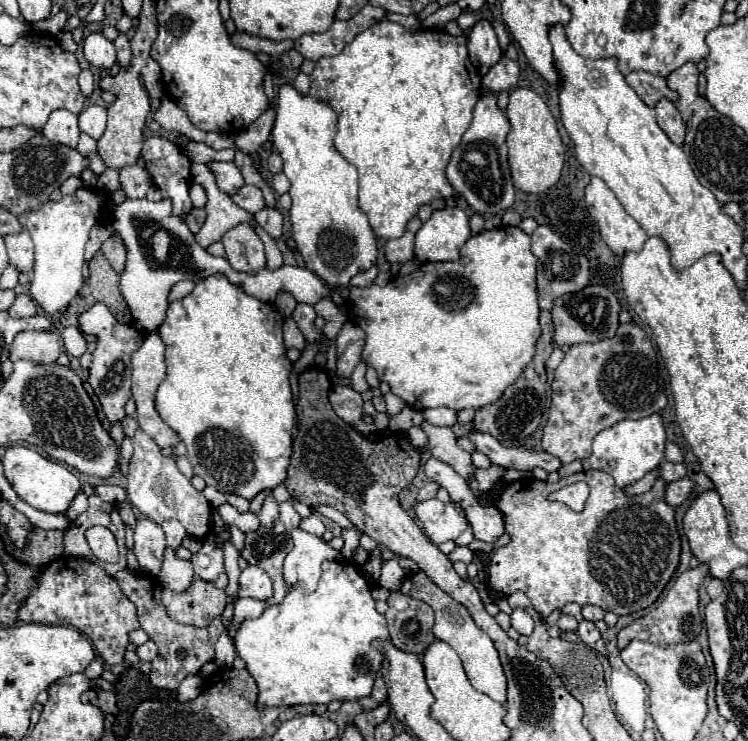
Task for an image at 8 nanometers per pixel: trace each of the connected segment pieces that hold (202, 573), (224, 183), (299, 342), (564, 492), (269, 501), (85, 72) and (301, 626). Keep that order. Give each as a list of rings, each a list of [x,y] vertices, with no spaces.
[[[207,535],[203,541],[203,547],[191,557],[191,563],[195,567],[195,575],[203,581],[215,581],[219,573],[223,571],[223,551],[215,545],[213,535]]]
[[[211,161],[207,163],[207,167],[211,169],[211,173],[215,175],[215,181],[217,181],[217,187],[223,191],[223,193],[235,193],[239,187],[243,187],[243,177],[241,177],[241,171],[237,169],[235,163],[223,163],[223,161]]]
[[[287,319],[287,321],[285,321],[285,325],[283,325],[283,339],[285,339],[285,347],[287,347],[287,349],[289,349],[289,347],[295,347],[295,349],[303,351],[305,345],[307,345],[303,333],[299,331],[299,327],[295,325],[293,319]]]
[[[583,481],[567,485],[567,487],[563,487],[559,491],[553,491],[549,495],[551,501],[561,501],[561,503],[569,505],[573,511],[581,511],[585,501],[587,501],[587,497],[589,497],[589,485],[585,485]]]
[[[269,495],[269,497],[265,499],[265,503],[263,503],[261,513],[259,513],[259,521],[261,521],[263,527],[271,529],[273,523],[277,521],[277,517],[279,517],[279,503]]]
[[[81,69],[79,73],[79,87],[85,95],[91,95],[93,91],[93,73],[89,69]]]
[[[325,561],[319,587],[313,593],[295,587],[285,595],[279,605],[271,605],[257,619],[247,619],[235,631],[233,643],[237,653],[247,663],[247,671],[253,675],[259,687],[259,707],[279,705],[307,705],[331,701],[349,701],[367,697],[383,663],[383,655],[373,647],[373,641],[389,641],[387,621],[375,609],[371,597],[371,581],[363,575],[353,561]]]

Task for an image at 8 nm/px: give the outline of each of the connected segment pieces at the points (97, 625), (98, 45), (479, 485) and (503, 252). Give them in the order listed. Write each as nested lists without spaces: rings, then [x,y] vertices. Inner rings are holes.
[[[59,557],[43,569],[39,587],[31,591],[19,611],[19,621],[75,627],[87,635],[107,665],[123,661],[125,647],[129,645],[129,631],[139,629],[135,605],[121,593],[117,581],[99,565],[77,557]]]
[[[101,33],[87,35],[83,41],[83,49],[85,49],[85,59],[99,69],[111,69],[113,63],[117,61],[113,43],[107,41]]]
[[[491,463],[489,469],[479,469],[479,467],[477,467],[475,473],[473,473],[473,479],[469,481],[469,487],[471,487],[471,491],[473,491],[475,495],[489,493],[505,473],[507,473],[505,467],[493,465],[493,463]]]
[[[505,227],[503,229],[493,229],[493,231],[481,231],[477,235],[471,235],[469,241],[465,241],[461,249],[461,259],[459,261],[445,261],[445,263],[425,263],[417,271],[405,275],[405,277],[395,277],[391,283],[385,287],[371,285],[371,287],[351,287],[347,309],[349,317],[367,333],[365,349],[363,349],[363,361],[371,365],[379,379],[391,385],[391,393],[401,397],[407,405],[413,409],[429,409],[429,407],[449,407],[455,411],[461,409],[481,409],[493,401],[497,401],[503,391],[517,381],[517,377],[523,373],[525,365],[533,359],[535,353],[535,343],[541,337],[541,325],[539,325],[539,303],[537,303],[537,283],[535,283],[535,273],[537,273],[537,257],[531,253],[531,237],[519,229],[519,227]]]

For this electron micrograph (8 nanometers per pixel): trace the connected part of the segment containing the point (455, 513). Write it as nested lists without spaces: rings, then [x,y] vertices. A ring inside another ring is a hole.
[[[439,499],[415,501],[415,515],[425,535],[435,545],[457,539],[467,529],[465,515],[457,509],[457,505],[441,503]]]

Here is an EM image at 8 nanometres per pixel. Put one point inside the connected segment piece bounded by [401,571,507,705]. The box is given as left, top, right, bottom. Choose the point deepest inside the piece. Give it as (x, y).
(453, 624)

